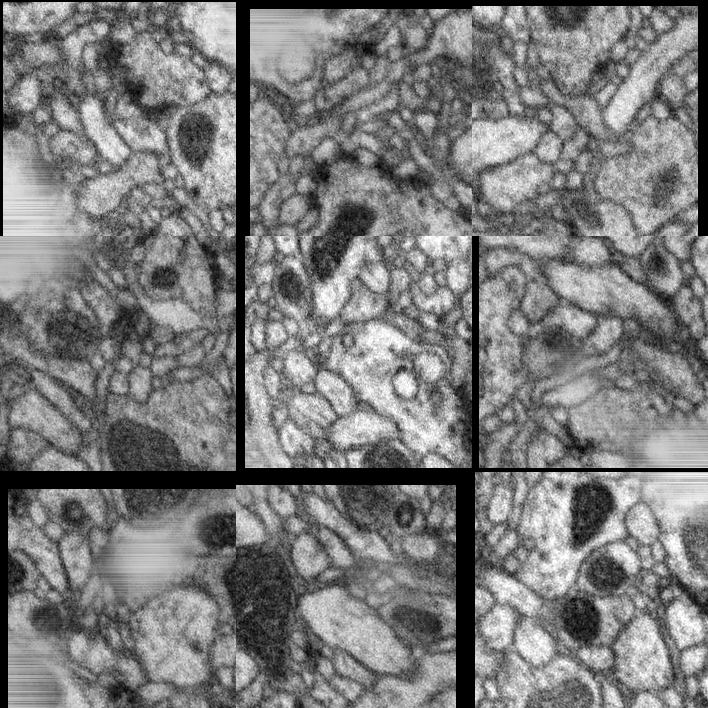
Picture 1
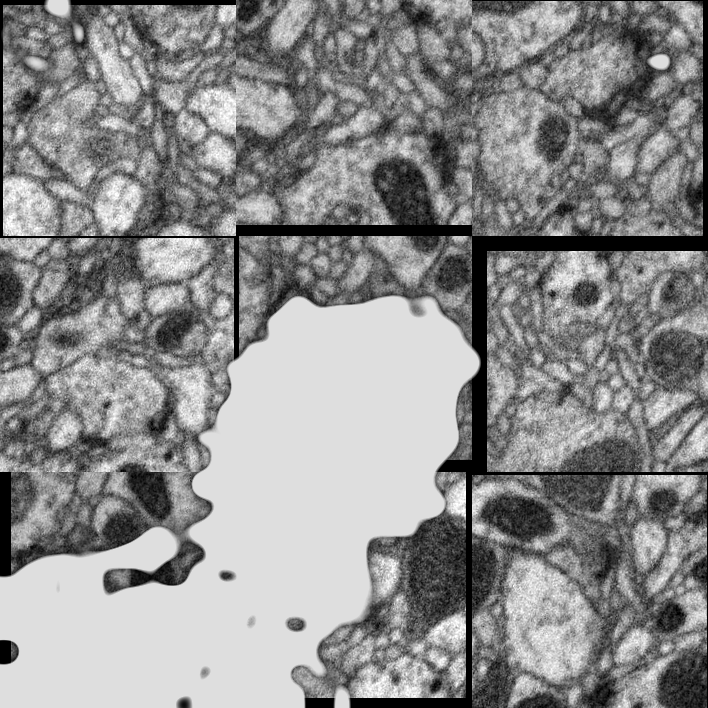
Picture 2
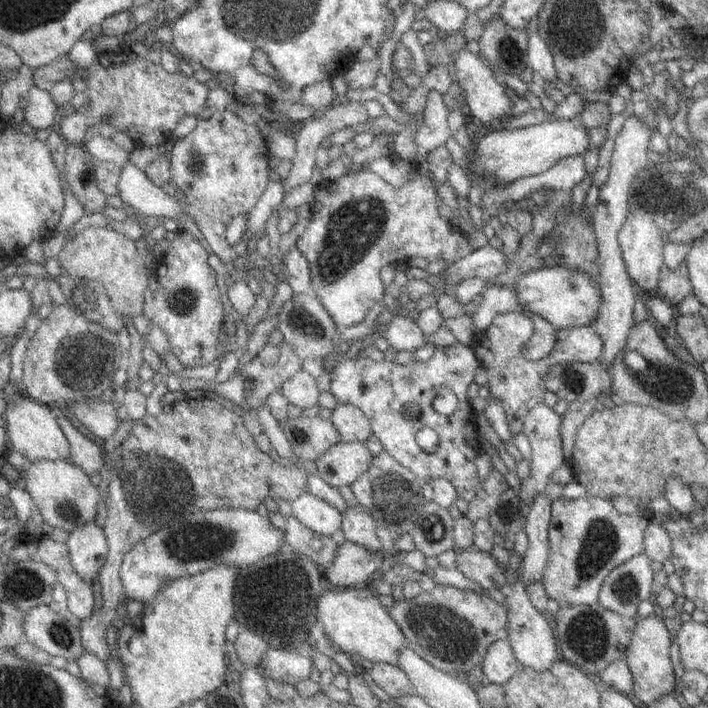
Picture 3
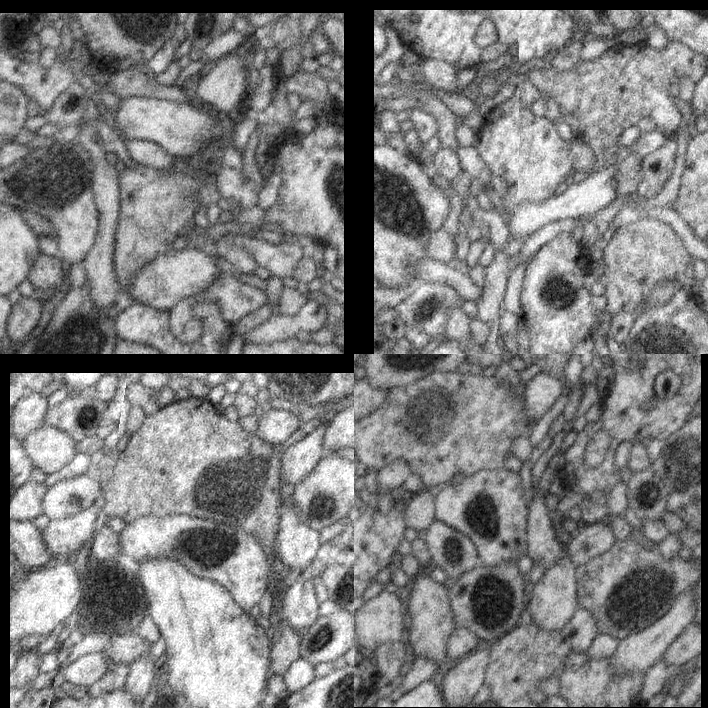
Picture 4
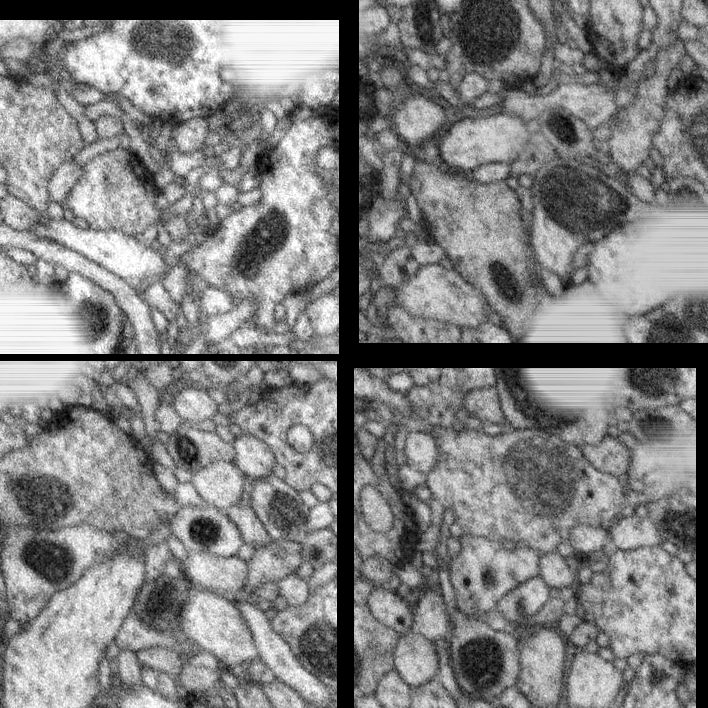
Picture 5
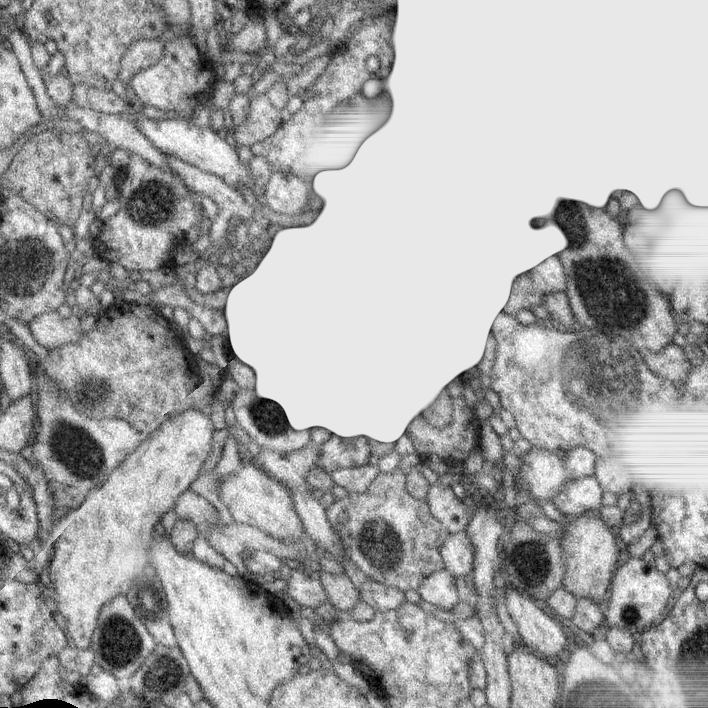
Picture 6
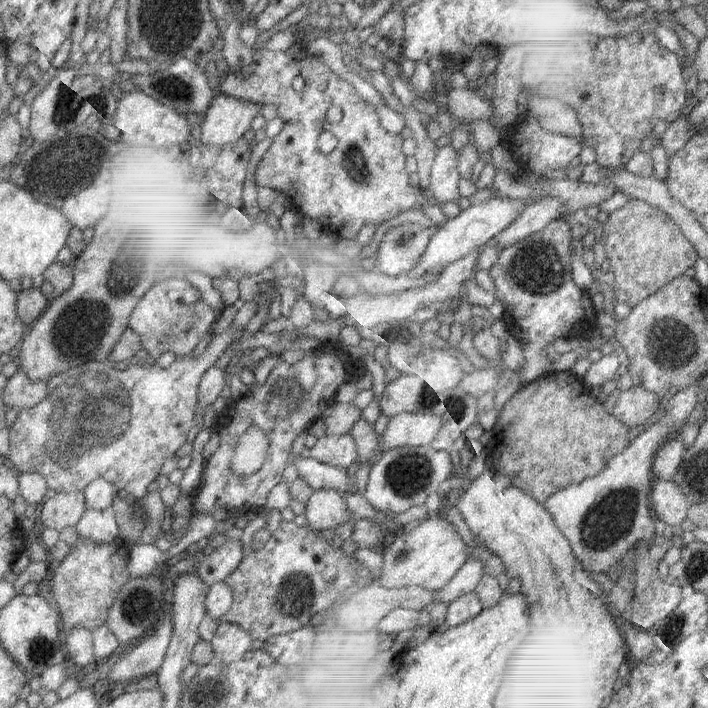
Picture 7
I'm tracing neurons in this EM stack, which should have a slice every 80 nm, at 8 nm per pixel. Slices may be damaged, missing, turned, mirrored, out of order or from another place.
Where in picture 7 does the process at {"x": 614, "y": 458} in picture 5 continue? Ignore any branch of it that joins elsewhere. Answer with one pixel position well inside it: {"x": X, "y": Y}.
{"x": 20, "y": 393}

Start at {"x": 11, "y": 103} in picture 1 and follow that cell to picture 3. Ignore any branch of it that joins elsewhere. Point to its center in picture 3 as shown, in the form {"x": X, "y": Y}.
{"x": 40, "y": 111}

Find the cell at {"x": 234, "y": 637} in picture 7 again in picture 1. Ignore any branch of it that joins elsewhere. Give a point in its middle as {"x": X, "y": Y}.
{"x": 496, "y": 626}

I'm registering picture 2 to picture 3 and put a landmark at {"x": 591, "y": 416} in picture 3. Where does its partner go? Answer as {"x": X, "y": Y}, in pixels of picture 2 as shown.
{"x": 153, "y": 370}

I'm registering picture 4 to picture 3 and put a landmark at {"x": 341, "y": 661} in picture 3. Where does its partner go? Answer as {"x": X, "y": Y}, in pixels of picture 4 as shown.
{"x": 45, "y": 645}

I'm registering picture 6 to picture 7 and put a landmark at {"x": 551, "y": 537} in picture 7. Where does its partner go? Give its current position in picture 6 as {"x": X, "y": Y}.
{"x": 145, "y": 446}

